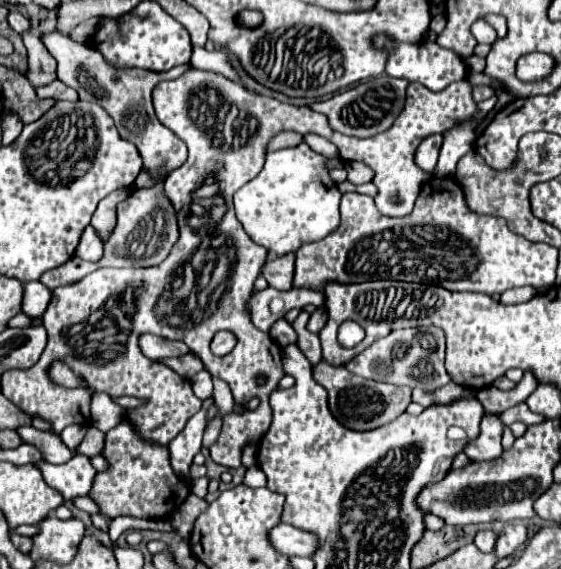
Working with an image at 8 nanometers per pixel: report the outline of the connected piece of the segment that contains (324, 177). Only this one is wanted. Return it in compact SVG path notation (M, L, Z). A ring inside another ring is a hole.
M305 141L269 153L259 175L235 193L237 219L247 235L271 255L287 255L305 243L321 241L337 231L341 223L339 203L343 195L329 175L333 167L343 167L343 161L315 153Z

